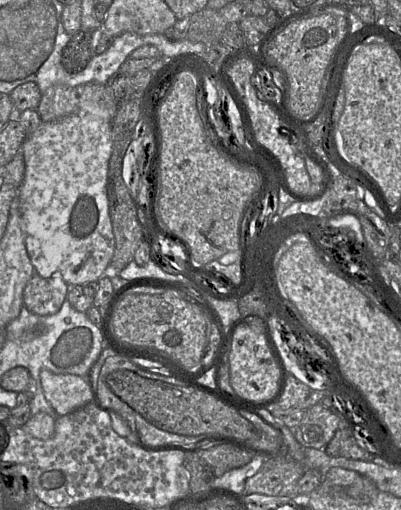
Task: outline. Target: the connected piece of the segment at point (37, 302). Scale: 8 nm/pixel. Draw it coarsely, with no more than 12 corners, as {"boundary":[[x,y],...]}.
{"boundary":[[35,273],[24,305],[36,315],[61,309],[69,289],[61,276]]}

